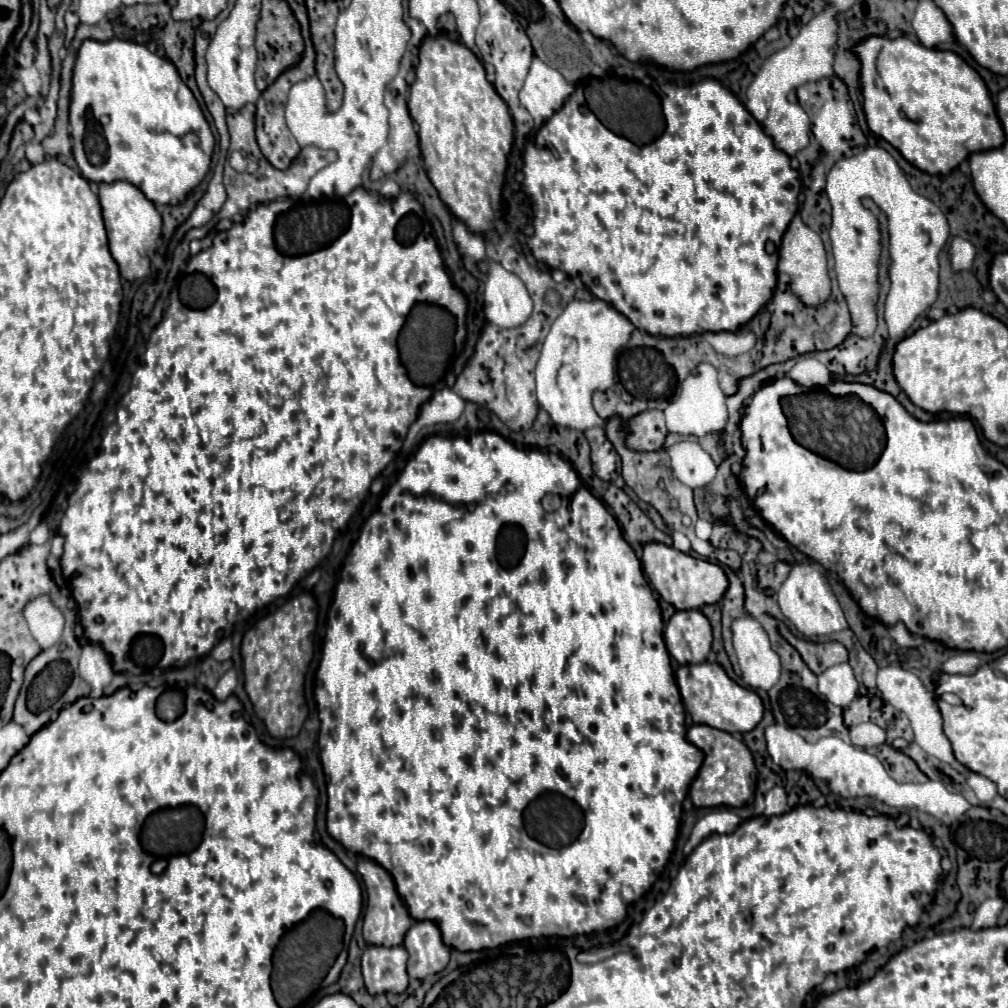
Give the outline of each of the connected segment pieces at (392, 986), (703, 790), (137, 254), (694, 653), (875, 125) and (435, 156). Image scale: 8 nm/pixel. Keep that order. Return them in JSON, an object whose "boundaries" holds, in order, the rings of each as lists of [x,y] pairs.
{"boundaries":[[[[368,946],[362,954],[362,976],[368,992],[404,992],[408,986],[406,960],[404,946]]],[[[694,724],[688,730],[688,740],[696,744],[704,752],[702,768],[696,776],[696,780],[690,784],[690,800],[698,808],[716,808],[716,806],[728,806],[728,808],[740,808],[752,798],[752,784],[756,776],[756,766],[750,750],[744,746],[744,742],[736,740],[732,734],[704,726]]],[[[116,180],[112,184],[100,184],[98,190],[100,206],[104,214],[104,224],[108,232],[110,252],[120,268],[122,278],[136,280],[150,274],[150,256],[156,248],[156,242],[160,238],[162,230],[162,218],[156,210],[154,202],[150,202],[134,184],[126,180]]],[[[680,610],[668,620],[664,640],[678,664],[698,664],[710,652],[712,628],[700,610]]],[[[868,36],[860,40],[852,52],[862,66],[860,86],[870,130],[900,150],[916,168],[928,174],[950,174],[968,154],[998,148],[1004,142],[1004,130],[1000,128],[1000,120],[996,120],[996,108],[984,80],[954,52],[926,48],[906,36],[894,40],[886,36]]],[[[446,34],[426,36],[420,46],[420,64],[416,66],[416,80],[410,84],[408,110],[414,122],[418,124],[420,150],[424,158],[424,166],[430,182],[440,192],[442,202],[450,208],[454,216],[460,216],[472,232],[492,230],[492,220],[500,212],[500,194],[504,184],[506,160],[512,148],[512,130],[514,122],[508,112],[508,106],[494,90],[494,86],[486,78],[486,70],[482,62],[458,40],[450,40]]]]}

